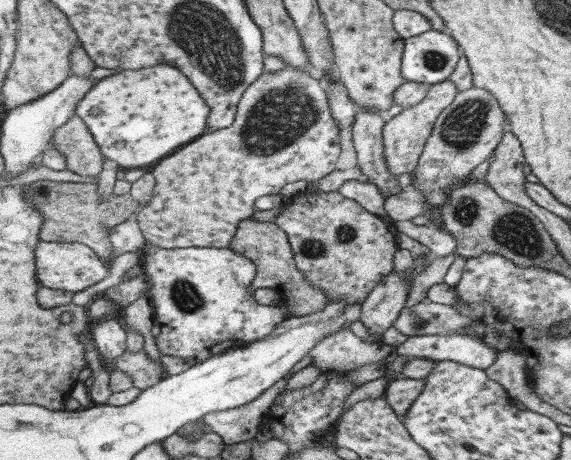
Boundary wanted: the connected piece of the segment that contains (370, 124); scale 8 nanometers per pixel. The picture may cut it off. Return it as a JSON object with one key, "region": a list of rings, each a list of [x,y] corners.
{"region":[[[358,108],[356,120],[352,126],[352,140],[355,148],[355,162],[357,170],[369,177],[388,196],[402,194],[403,188],[398,186],[398,175],[390,173],[386,161],[386,145],[384,145],[383,128],[387,121],[380,112]]]}

